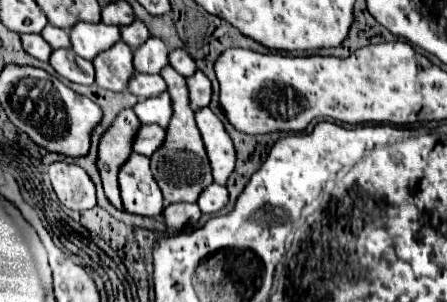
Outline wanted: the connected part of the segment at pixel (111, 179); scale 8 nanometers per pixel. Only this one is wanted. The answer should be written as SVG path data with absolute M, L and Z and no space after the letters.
M122 109L116 119L112 121L112 125L102 133L100 143L98 143L98 171L100 171L100 179L104 185L104 193L108 197L108 201L122 209L122 201L118 199L118 183L116 183L116 175L118 175L118 165L122 165L122 161L126 161L126 157L130 157L132 153L132 145L130 141L134 139L134 133L138 131L138 117L134 115L132 109Z

